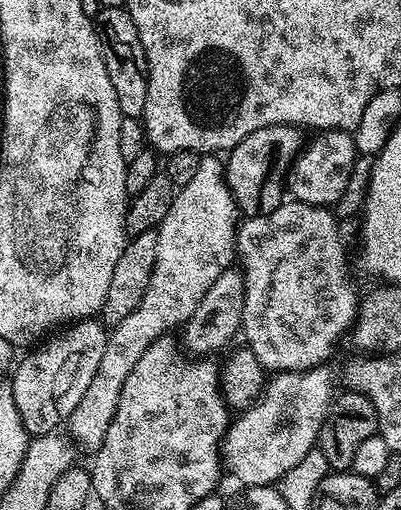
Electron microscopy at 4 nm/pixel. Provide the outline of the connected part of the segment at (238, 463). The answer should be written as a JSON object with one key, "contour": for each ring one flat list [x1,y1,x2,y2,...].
{"contour":[[317,366,304,371,284,370,275,373,267,381,266,389,257,402,247,410,241,411,226,429,226,438,222,441,222,460,228,474,231,474,236,481,242,482,243,487,274,486,280,483,292,468,308,456,310,450,317,447,318,434,322,430,335,397,334,374,326,366]]}

